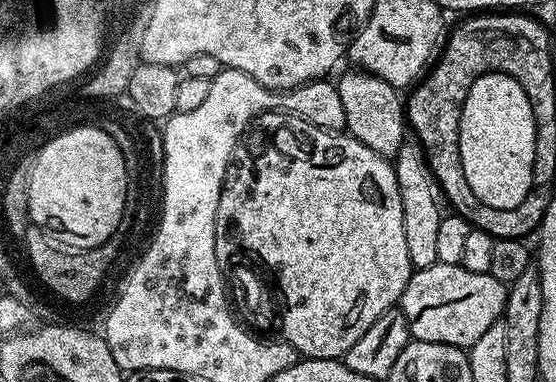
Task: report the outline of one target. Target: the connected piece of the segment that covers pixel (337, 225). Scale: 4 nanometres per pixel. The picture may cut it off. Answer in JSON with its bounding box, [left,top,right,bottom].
[236,127,412,360]

